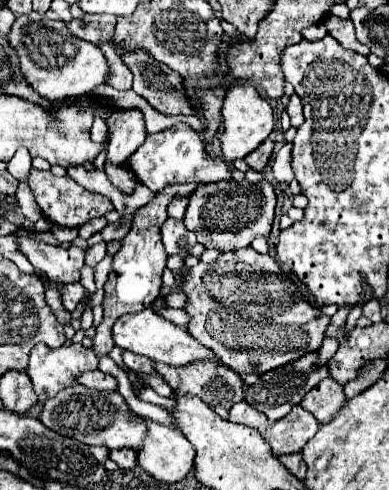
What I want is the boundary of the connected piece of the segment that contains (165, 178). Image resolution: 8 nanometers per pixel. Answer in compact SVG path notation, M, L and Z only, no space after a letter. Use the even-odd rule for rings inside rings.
M187 124L171 126L163 132L147 136L145 144L137 148L137 152L129 158L129 170L137 176L141 184L151 184L151 188L165 188L169 184L209 184L221 180L233 180L231 166L221 158L213 156L205 148L205 140Z

